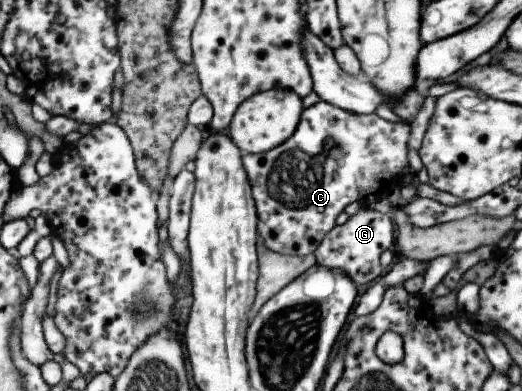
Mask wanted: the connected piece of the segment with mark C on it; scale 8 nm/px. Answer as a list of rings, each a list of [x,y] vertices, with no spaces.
[[[320,100],[312,106],[302,111],[298,126],[294,134],[286,139],[280,146],[273,148],[265,153],[248,153],[243,155],[243,165],[249,178],[252,194],[257,208],[258,222],[257,232],[262,242],[275,253],[283,255],[292,255],[295,257],[303,257],[315,252],[322,239],[330,232],[330,229],[336,225],[336,217],[351,202],[359,202],[362,206],[369,206],[372,202],[378,202],[382,198],[386,198],[392,188],[400,186],[400,174],[402,169],[409,164],[407,142],[410,136],[411,125],[408,123],[393,123],[382,119],[378,114],[370,113],[367,115],[356,115],[338,108],[333,104]]]

